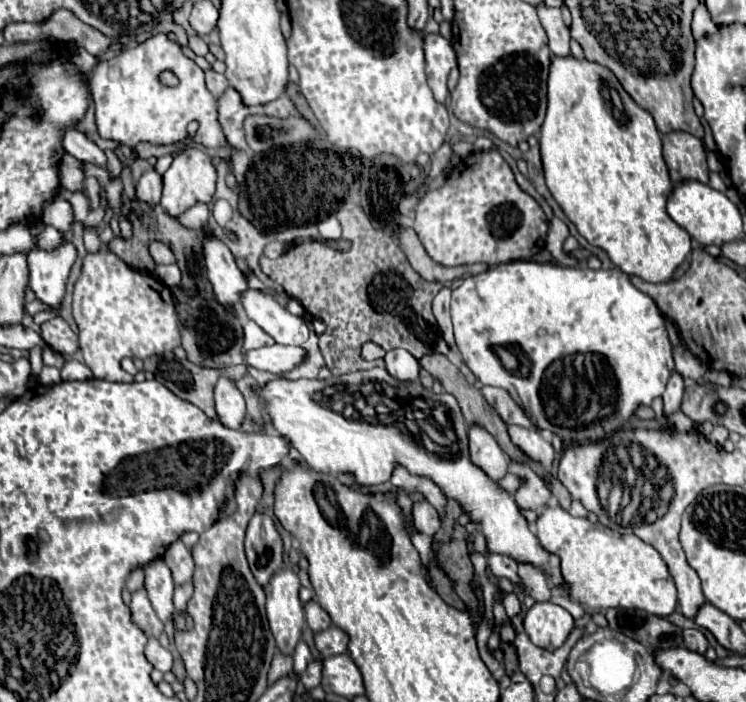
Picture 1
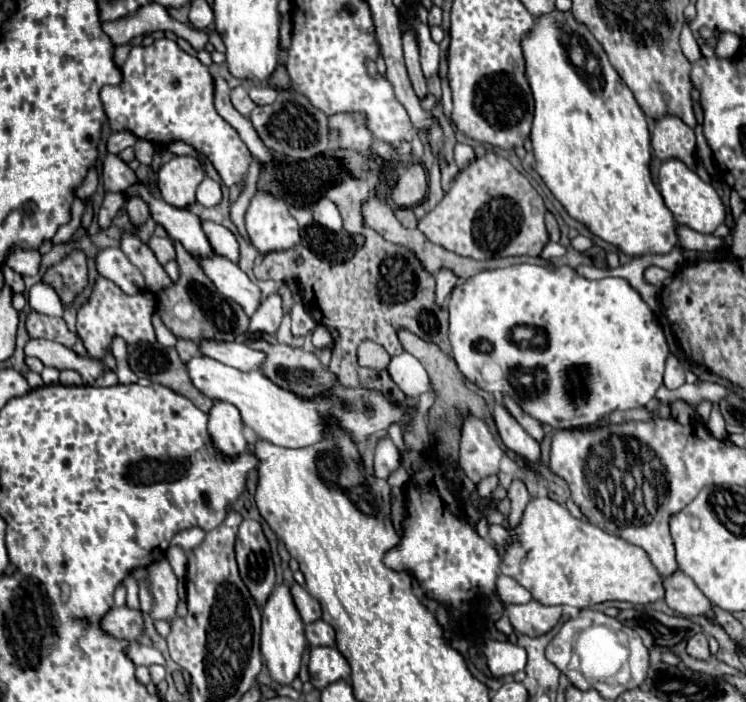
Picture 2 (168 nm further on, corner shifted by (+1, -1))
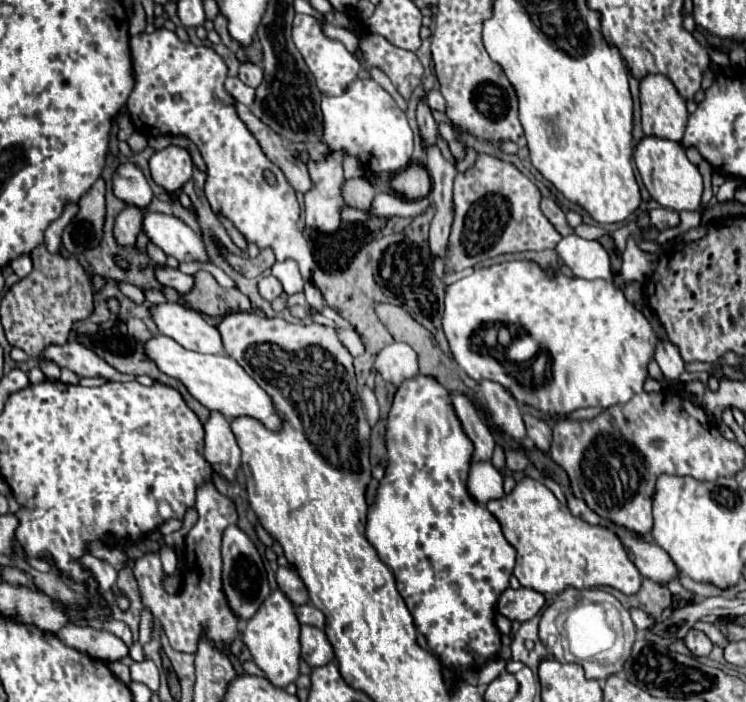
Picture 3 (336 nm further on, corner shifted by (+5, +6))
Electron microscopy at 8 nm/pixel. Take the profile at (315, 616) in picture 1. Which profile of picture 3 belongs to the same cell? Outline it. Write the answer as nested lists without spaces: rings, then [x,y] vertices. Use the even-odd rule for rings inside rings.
[[[279,567],[277,569],[277,585],[291,599],[293,605],[307,605],[309,603],[307,587],[303,585],[301,577],[293,569]]]

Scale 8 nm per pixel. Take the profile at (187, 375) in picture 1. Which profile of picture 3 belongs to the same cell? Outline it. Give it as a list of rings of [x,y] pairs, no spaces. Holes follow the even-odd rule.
[[[135,319],[133,323],[127,323],[123,331],[121,331],[119,327],[111,327],[111,329],[107,329],[107,331],[99,331],[99,333],[91,335],[89,339],[87,339],[87,335],[77,335],[77,339],[79,339],[83,345],[89,345],[101,359],[105,359],[111,367],[115,367],[115,369],[121,371],[121,373],[129,373],[129,375],[149,375],[151,379],[155,379],[155,381],[159,381],[159,383],[165,383],[165,385],[175,387],[175,389],[183,395],[183,399],[187,401],[187,405],[197,413],[197,417],[199,417],[201,421],[207,421],[209,409],[205,409],[205,407],[185,389],[185,385],[183,385],[181,381],[177,381],[177,379],[173,379],[173,377],[161,373],[159,367],[147,357],[147,353],[145,353],[145,341],[151,339],[151,331],[145,327],[143,319]]]

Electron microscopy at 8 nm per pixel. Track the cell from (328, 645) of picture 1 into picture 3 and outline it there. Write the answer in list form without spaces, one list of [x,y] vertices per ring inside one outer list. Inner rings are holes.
[[[301,605],[301,607],[295,607],[295,611],[297,611],[299,623],[311,625],[311,627],[317,627],[317,629],[325,627],[325,615],[319,609],[315,609],[313,605]]]

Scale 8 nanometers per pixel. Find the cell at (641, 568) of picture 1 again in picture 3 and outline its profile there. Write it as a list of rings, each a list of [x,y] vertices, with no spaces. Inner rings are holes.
[[[525,477],[509,495],[489,501],[487,511],[499,521],[507,543],[517,551],[513,575],[523,587],[543,595],[563,593],[569,587],[593,589],[601,585],[625,595],[641,589],[643,577],[629,559],[619,535],[607,527],[573,517],[543,483]]]

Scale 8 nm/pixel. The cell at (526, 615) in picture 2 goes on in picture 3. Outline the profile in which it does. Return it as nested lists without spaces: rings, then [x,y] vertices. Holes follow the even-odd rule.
[[[505,589],[501,593],[501,599],[499,599],[499,609],[501,609],[501,615],[505,615],[507,619],[511,621],[529,621],[533,619],[541,607],[545,605],[545,597],[533,589]]]

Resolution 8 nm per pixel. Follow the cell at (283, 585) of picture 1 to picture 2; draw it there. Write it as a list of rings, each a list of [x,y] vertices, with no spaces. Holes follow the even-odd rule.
[[[281,584],[273,590],[273,594],[269,596],[269,600],[265,602],[265,606],[261,608],[263,614],[263,624],[261,624],[261,656],[267,664],[267,670],[271,674],[271,678],[279,684],[291,684],[297,674],[299,674],[299,664],[301,664],[301,656],[307,647],[305,637],[305,624],[293,604],[289,586]]]

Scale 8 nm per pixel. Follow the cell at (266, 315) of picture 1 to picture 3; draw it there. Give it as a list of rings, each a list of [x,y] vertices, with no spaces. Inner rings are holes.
[[[145,211],[143,231],[155,245],[159,245],[167,255],[175,257],[181,263],[211,263],[203,239],[177,217]]]

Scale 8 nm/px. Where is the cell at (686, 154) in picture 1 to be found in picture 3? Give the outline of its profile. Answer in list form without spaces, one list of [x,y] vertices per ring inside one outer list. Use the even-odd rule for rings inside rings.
[[[649,75],[641,81],[639,91],[643,133],[681,143],[689,113],[673,83],[665,75]]]

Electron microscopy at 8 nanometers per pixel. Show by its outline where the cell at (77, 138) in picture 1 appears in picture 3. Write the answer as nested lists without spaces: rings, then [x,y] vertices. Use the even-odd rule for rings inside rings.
[[[131,161],[121,163],[115,173],[113,173],[113,193],[117,199],[137,205],[141,209],[147,209],[151,199],[153,199],[153,191],[145,179],[145,175],[139,171],[139,167]]]

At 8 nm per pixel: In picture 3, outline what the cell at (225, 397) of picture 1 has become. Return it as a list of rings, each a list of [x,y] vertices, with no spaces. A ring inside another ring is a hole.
[[[213,411],[205,423],[205,459],[213,465],[215,473],[233,481],[239,467],[239,445],[231,431],[231,421]]]

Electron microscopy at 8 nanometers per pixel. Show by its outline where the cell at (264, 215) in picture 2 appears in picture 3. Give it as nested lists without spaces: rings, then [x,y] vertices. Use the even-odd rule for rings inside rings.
[[[157,29],[151,35],[141,33],[137,37],[131,37],[129,49],[135,87],[127,99],[127,115],[131,117],[135,129],[145,137],[189,137],[199,147],[199,153],[207,165],[205,195],[213,211],[223,213],[227,219],[231,219],[249,243],[255,243],[261,249],[271,247],[277,261],[297,261],[301,267],[301,275],[307,281],[307,303],[337,326],[355,331],[349,321],[333,313],[325,305],[321,293],[309,281],[315,259],[304,231],[297,231],[301,206],[283,171],[265,157],[255,137],[237,117],[233,109],[235,101],[223,87],[227,77],[225,61],[213,49],[183,43],[173,31],[167,29]],[[265,173],[273,173],[275,181],[267,181]]]

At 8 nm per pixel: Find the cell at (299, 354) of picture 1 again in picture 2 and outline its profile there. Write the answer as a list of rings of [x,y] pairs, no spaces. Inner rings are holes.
[[[199,340],[197,342],[201,354],[227,364],[231,368],[239,368],[239,370],[257,370],[259,364],[265,360],[263,352],[251,350],[245,344],[239,342],[221,342],[221,340]]]

